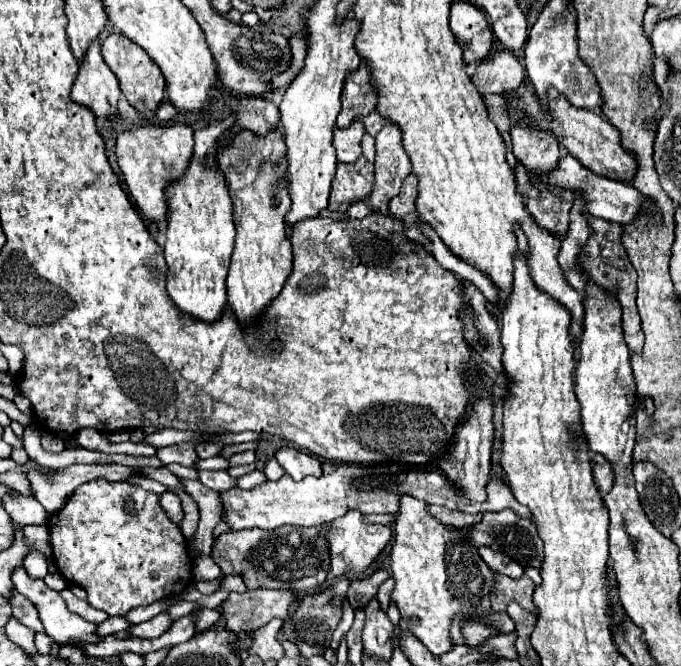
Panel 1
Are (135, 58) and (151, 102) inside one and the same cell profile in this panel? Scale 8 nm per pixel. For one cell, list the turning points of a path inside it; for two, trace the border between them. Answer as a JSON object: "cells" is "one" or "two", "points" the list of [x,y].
{"cells":"one","points":[[131,76],[148,84]]}

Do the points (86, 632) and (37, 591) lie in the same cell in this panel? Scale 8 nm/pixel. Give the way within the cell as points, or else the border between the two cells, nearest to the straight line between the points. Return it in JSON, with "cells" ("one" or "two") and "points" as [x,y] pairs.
{"cells":"one","points":[[81,630],[42,601]]}

